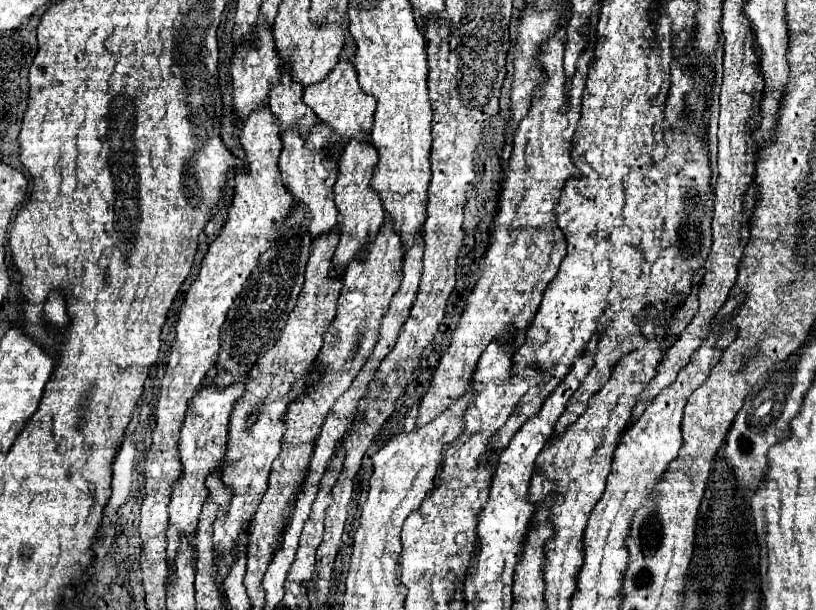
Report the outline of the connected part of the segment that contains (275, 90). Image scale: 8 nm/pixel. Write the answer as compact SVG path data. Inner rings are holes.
M288 72L282 74L282 80L272 86L268 96L268 106L280 124L280 134L288 128L298 128L300 134L316 124L316 114L302 102L302 86L290 78Z

